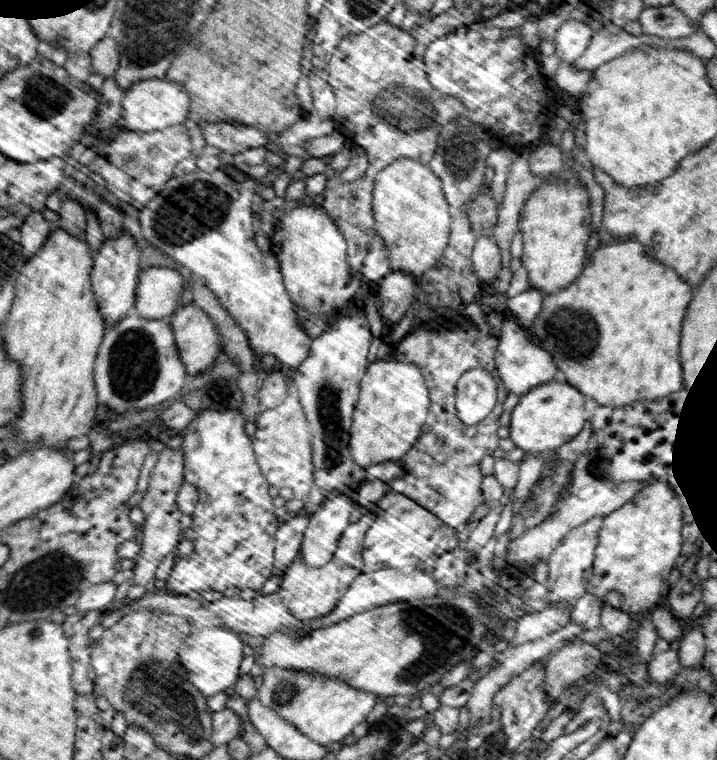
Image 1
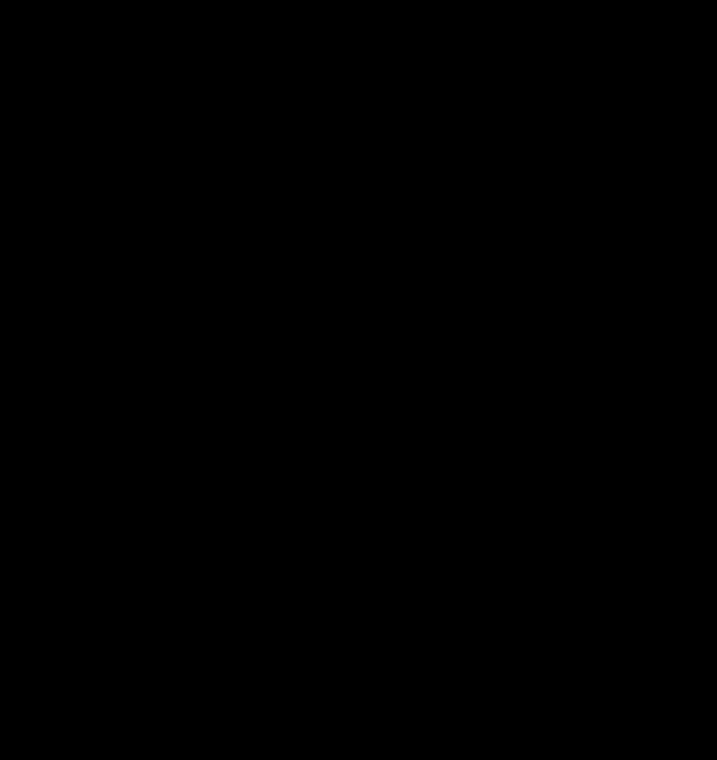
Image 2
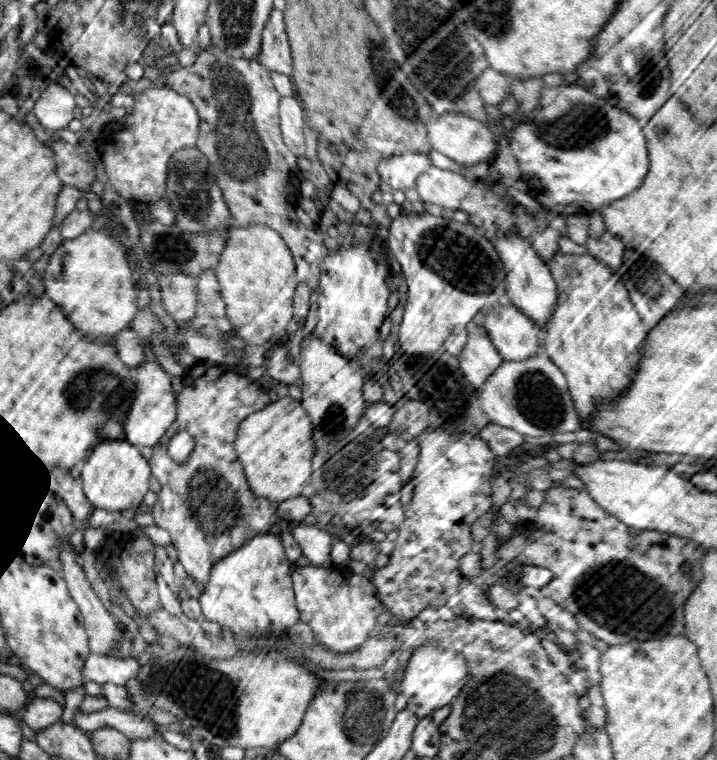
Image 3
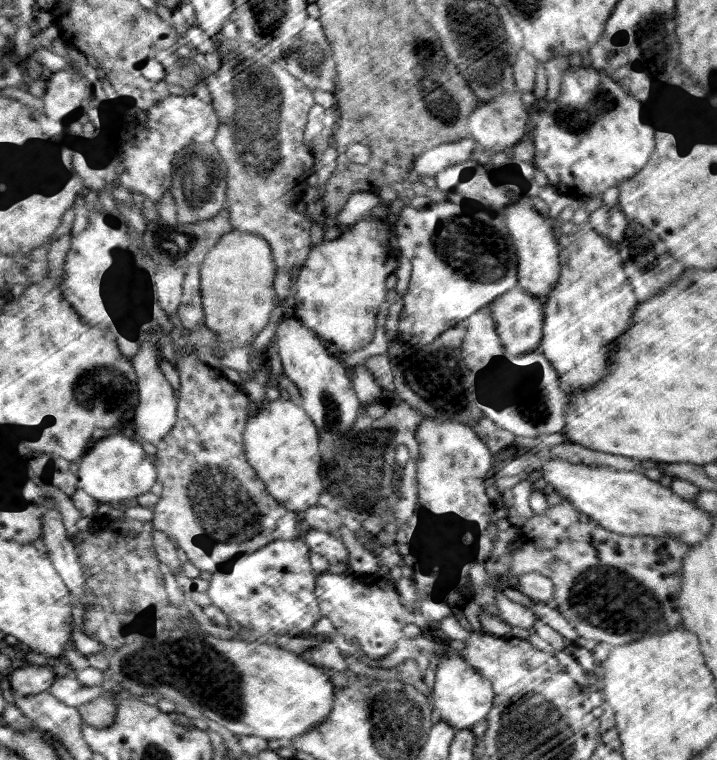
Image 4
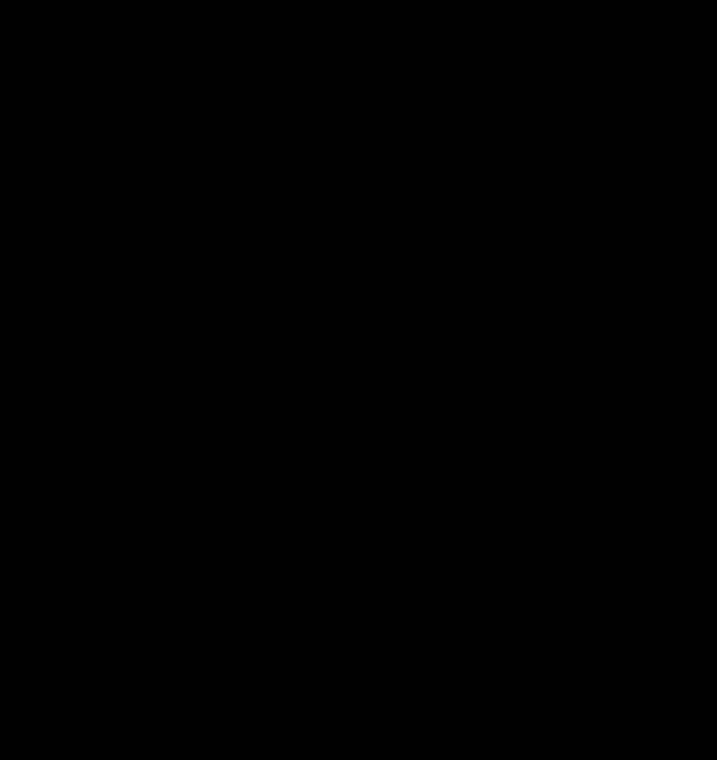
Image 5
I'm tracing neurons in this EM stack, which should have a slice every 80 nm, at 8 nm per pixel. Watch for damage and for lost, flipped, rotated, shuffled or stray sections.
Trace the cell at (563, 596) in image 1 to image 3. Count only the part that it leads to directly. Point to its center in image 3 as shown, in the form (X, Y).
(103, 632)

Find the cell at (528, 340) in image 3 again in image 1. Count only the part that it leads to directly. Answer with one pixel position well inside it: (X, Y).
(155, 296)

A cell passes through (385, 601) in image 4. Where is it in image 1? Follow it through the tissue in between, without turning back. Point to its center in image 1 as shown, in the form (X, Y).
(310, 593)

